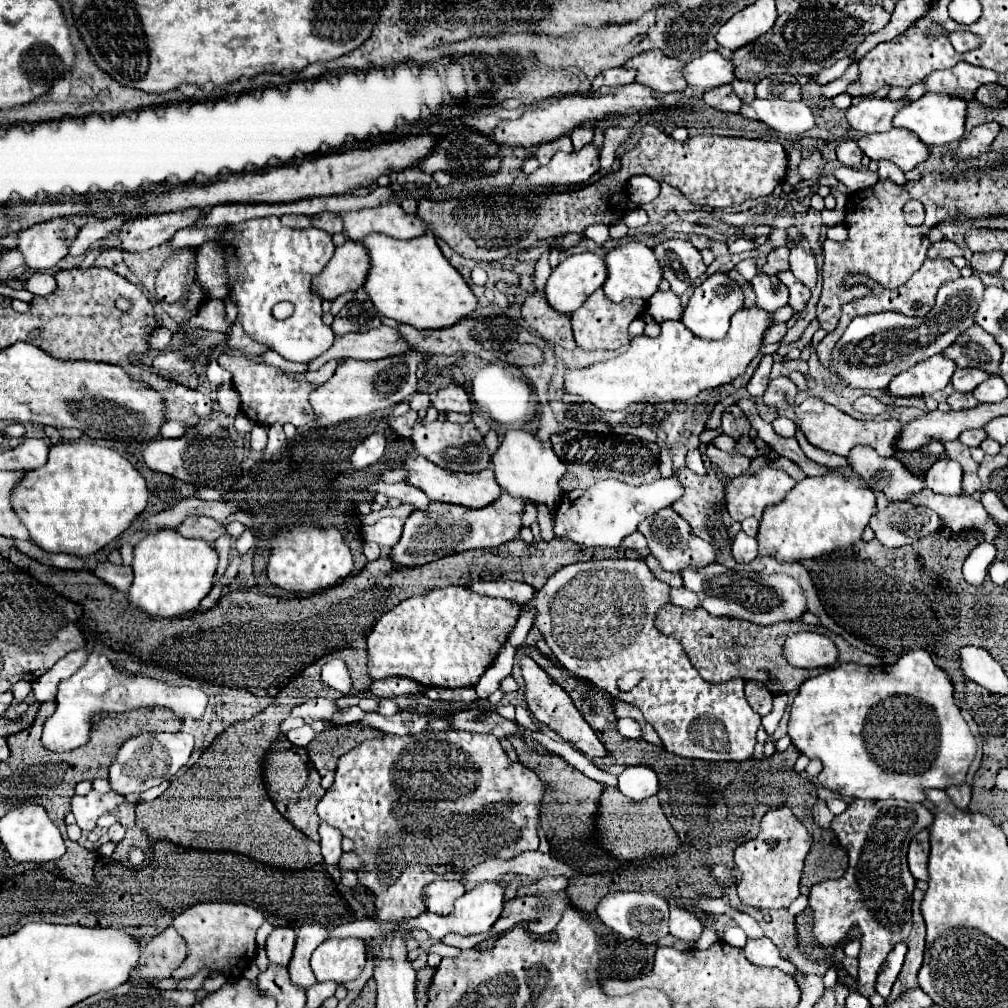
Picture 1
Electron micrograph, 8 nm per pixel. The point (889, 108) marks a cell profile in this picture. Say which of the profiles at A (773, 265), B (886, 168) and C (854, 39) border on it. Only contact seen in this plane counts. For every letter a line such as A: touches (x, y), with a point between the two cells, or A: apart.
A: apart
B: apart
C: apart

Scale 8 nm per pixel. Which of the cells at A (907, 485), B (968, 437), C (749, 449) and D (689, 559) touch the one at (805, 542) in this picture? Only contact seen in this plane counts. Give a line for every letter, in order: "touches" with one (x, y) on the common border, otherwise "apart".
A: touches (870, 488)
B: apart
C: apart
D: apart

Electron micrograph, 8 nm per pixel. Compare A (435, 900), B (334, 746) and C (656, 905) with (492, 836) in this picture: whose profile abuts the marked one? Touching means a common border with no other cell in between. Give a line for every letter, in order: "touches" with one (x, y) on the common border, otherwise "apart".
A: touches (428, 883)
B: touches (355, 747)
C: apart

